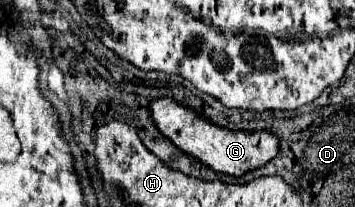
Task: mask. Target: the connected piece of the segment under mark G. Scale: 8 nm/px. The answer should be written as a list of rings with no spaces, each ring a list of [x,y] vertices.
[[[159,97],[149,103],[151,119],[155,127],[165,135],[175,147],[179,147],[183,153],[199,159],[201,163],[209,165],[217,173],[227,173],[227,175],[243,175],[247,171],[259,169],[265,163],[269,163],[277,151],[279,151],[279,139],[269,133],[269,131],[229,131],[213,125],[211,121],[199,117],[197,113],[189,111],[187,107],[175,103],[169,97]]]

